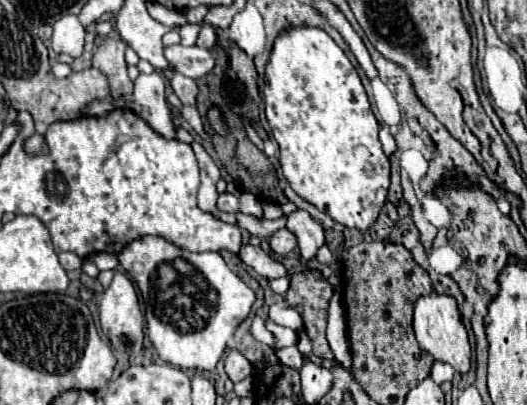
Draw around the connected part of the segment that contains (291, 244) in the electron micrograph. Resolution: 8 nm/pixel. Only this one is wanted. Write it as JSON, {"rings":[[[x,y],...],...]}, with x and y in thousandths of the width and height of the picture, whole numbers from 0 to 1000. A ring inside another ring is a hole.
{"rings":[[[543,563],[528,568],[516,588],[512,588],[512,617],[516,627],[528,632],[543,632],[546,622],[554,622],[562,612],[562,583],[554,573],[546,573]]]}

